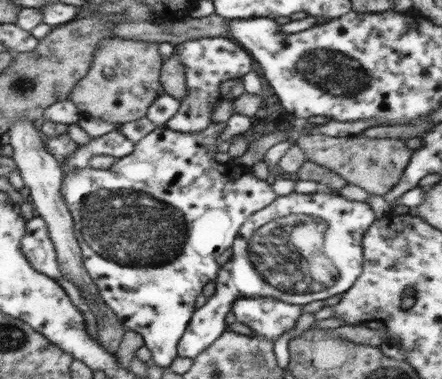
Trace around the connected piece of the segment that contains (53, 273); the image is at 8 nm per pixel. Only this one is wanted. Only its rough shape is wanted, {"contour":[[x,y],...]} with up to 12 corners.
{"contour":[[27,221],[21,248],[36,271],[64,278],[46,222]]}

